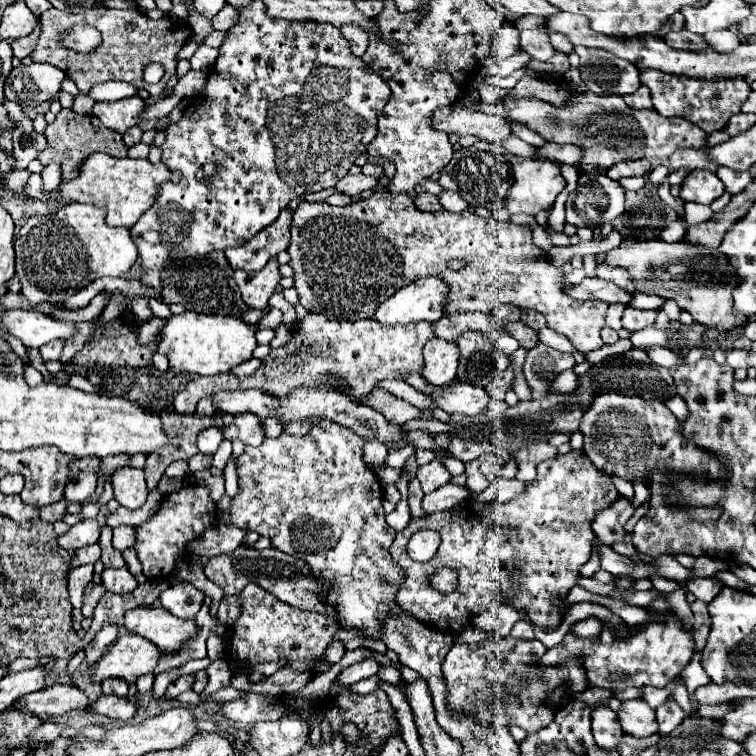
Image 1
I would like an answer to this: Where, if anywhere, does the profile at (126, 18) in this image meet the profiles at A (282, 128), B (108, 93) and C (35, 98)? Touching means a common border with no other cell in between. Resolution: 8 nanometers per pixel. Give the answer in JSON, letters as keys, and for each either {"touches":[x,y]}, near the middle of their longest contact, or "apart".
{"A":"apart","B":{"touches":[116,80]},"C":{"touches":[53,65]}}

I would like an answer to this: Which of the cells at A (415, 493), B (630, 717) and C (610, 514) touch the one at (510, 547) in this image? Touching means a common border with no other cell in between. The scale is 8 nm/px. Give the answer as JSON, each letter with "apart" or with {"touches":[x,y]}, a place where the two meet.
{"A":{"touches":[418,518]},"B":"apart","C":{"touches":[596,514]}}

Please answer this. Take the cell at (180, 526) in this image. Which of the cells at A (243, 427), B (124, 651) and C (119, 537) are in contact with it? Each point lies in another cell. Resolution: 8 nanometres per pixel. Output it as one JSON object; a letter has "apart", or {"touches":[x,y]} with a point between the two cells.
{"A":"apart","B":"apart","C":{"touches":[134,537]}}

